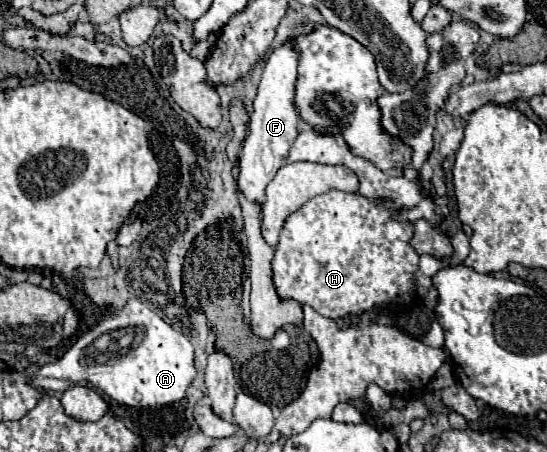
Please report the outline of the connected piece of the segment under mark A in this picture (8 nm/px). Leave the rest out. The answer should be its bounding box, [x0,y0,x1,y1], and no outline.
[28,299,196,407]

